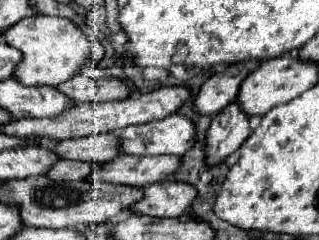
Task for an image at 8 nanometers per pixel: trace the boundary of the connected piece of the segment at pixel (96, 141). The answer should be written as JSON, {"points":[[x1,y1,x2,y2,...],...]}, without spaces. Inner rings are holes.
{"points":[[114,134,70,138,52,144,50,150,56,152,56,156,62,160,78,160,78,162,92,162,92,164,102,164,120,154,118,140]]}

